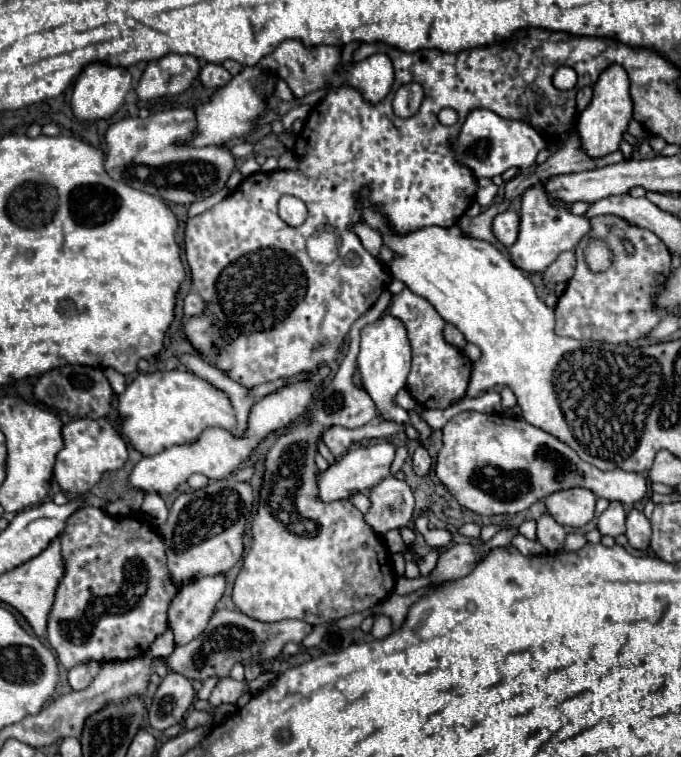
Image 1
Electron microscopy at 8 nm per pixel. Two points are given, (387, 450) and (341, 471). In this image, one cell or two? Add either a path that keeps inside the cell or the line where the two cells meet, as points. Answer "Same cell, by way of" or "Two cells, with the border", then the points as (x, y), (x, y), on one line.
Same cell, by way of (371, 463)

